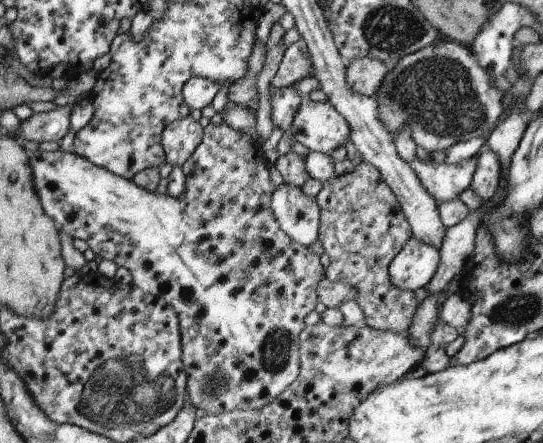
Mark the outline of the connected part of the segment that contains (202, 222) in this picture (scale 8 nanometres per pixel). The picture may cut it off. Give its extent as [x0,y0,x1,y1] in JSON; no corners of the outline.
[27,120,325,415]

